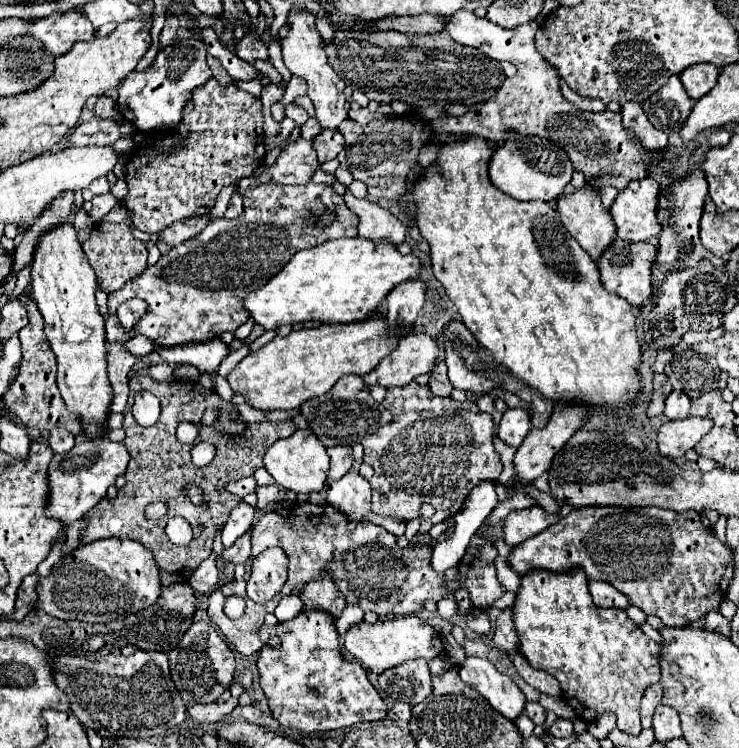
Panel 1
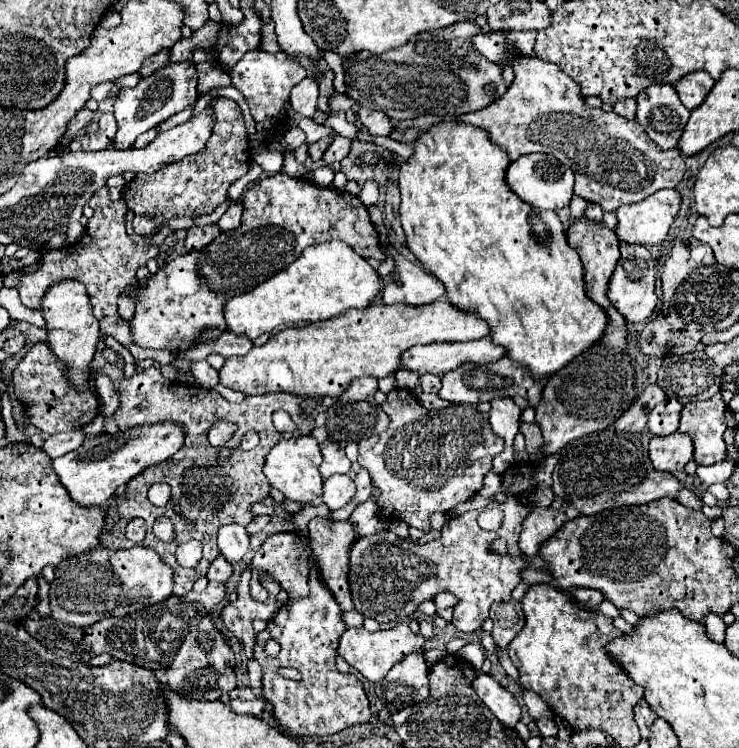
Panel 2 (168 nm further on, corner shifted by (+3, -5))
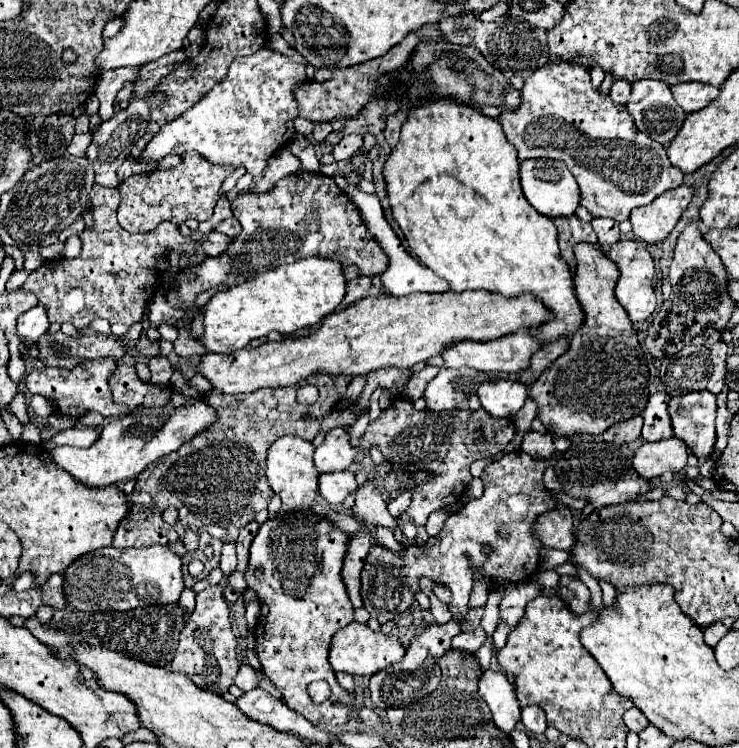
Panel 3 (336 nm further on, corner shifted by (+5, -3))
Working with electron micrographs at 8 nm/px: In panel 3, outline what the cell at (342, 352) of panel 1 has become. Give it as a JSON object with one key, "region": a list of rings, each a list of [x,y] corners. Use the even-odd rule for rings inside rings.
{"region":[[[446,291],[412,293],[408,297],[364,297],[328,315],[322,325],[306,337],[266,341],[256,349],[244,349],[232,355],[208,353],[202,357],[198,371],[222,393],[254,393],[264,387],[296,385],[316,373],[358,377],[384,367],[410,369],[438,355],[450,341],[490,341],[550,319],[552,313],[532,295],[504,297],[488,291]]]}

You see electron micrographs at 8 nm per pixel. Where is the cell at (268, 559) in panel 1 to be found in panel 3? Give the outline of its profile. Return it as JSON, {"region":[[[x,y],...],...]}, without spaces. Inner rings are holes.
{"region":[[[298,509],[260,525],[250,547],[246,583],[258,593],[262,603],[254,631],[258,643],[256,655],[262,663],[262,671],[282,693],[284,705],[298,711],[314,725],[344,725],[356,711],[356,693],[338,685],[332,665],[328,663],[332,635],[354,621],[352,603],[340,577],[346,543],[348,535],[330,521],[314,515],[310,509]],[[258,567],[264,569],[260,579],[254,577]],[[316,679],[328,681],[332,689],[332,697],[320,705],[316,705],[306,691]]]}

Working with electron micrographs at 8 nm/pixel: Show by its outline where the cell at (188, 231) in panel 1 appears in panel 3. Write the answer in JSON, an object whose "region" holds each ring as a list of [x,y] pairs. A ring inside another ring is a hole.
{"region":[[[210,231],[210,233],[206,233],[206,235],[202,237],[202,241],[198,243],[198,247],[200,247],[206,255],[220,255],[222,251],[226,251],[226,247],[228,247],[230,241],[232,241],[232,239],[230,239],[228,235],[218,233],[218,231]]]}

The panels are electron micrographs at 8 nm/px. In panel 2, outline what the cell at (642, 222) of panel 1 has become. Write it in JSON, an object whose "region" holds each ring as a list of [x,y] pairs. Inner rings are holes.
{"region":[[[660,189],[638,205],[624,205],[616,213],[618,239],[644,247],[660,245],[680,211],[680,203],[682,197],[676,189]]]}

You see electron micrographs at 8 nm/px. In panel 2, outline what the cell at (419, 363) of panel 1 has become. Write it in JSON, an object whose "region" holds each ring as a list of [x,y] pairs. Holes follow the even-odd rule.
{"region":[[[482,337],[468,343],[434,343],[416,345],[402,355],[402,363],[410,371],[422,373],[448,373],[458,369],[462,363],[496,363],[506,355],[506,349],[494,345],[490,337]]]}

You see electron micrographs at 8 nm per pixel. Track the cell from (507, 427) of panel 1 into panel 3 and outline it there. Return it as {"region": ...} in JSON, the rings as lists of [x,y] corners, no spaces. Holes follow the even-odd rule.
{"region":[[[496,381],[496,383],[482,383],[478,389],[478,399],[482,407],[496,419],[508,417],[512,419],[526,399],[526,387],[518,381]]]}

